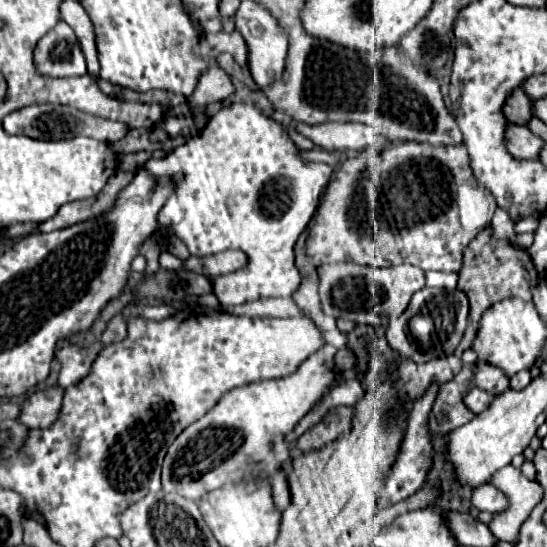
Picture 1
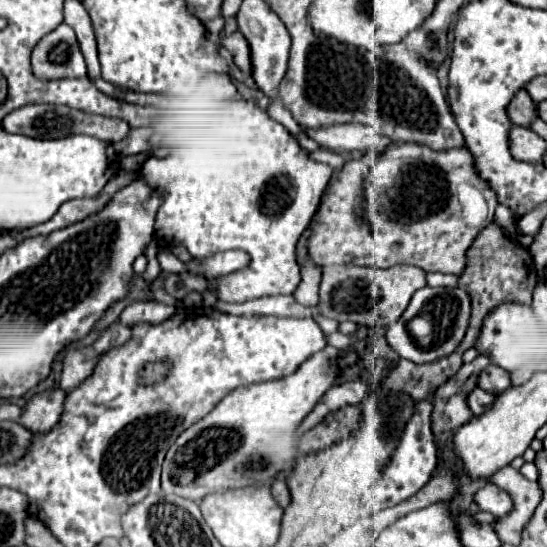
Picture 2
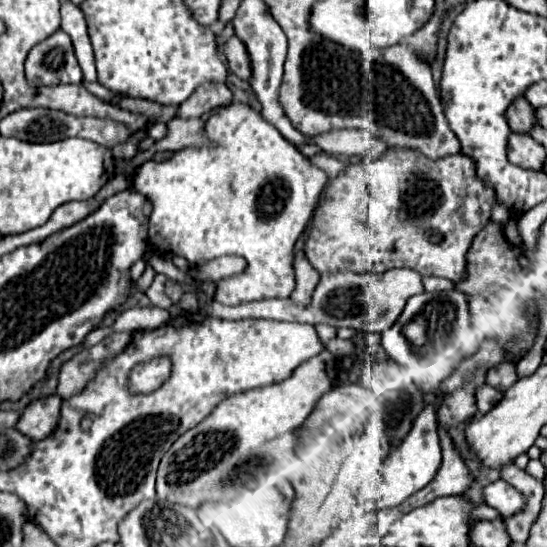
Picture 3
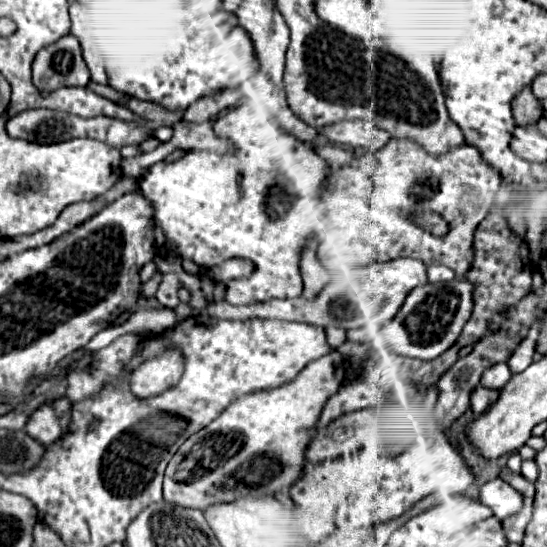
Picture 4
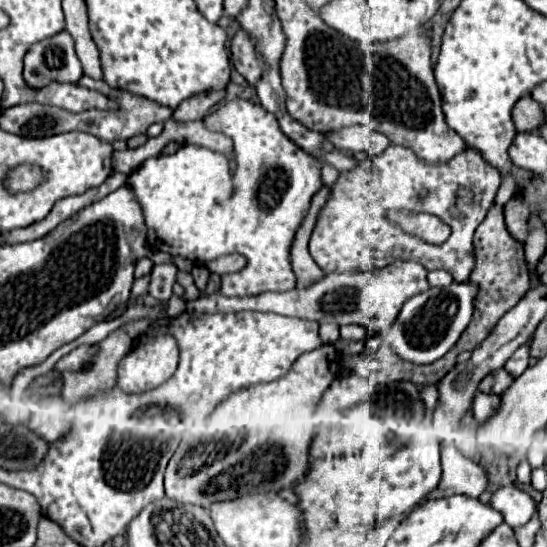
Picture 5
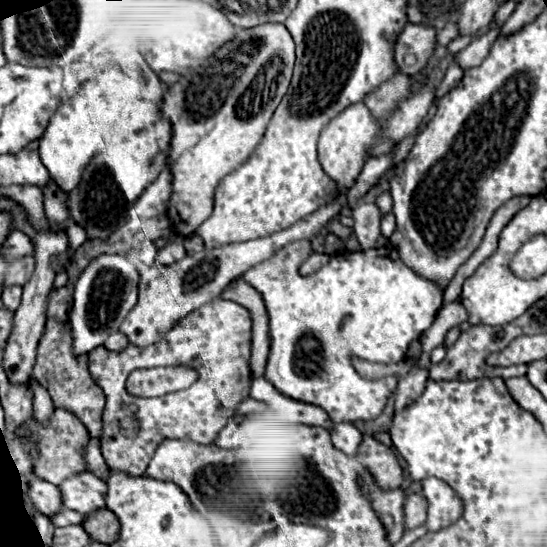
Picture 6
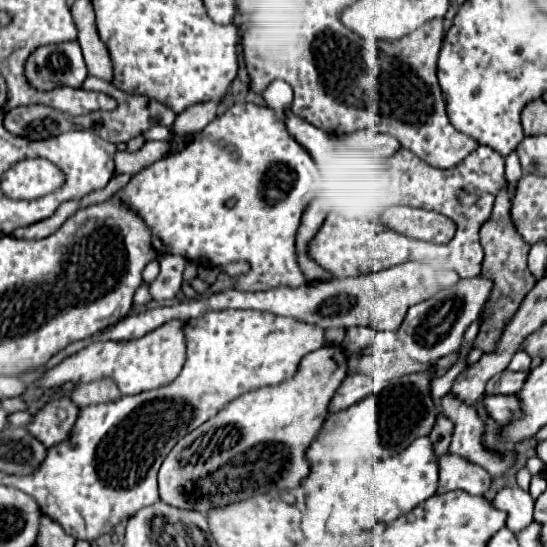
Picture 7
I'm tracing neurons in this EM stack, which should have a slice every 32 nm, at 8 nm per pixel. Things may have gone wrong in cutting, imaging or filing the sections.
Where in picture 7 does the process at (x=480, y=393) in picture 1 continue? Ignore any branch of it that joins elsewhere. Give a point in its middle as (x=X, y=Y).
(x=499, y=409)

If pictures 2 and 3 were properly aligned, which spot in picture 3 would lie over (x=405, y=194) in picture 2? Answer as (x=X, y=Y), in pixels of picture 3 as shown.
(x=400, y=198)

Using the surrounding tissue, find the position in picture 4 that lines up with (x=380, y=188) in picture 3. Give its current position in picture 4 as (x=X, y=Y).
(x=382, y=179)

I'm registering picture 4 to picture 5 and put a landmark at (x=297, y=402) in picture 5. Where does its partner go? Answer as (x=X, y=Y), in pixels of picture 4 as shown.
(x=305, y=406)

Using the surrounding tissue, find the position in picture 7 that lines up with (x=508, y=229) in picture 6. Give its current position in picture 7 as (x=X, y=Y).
(x=42, y=215)

